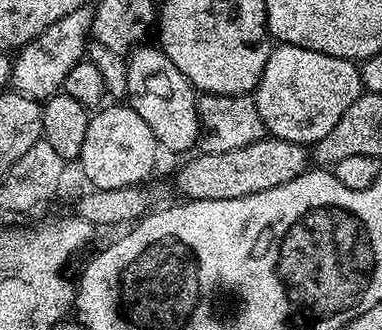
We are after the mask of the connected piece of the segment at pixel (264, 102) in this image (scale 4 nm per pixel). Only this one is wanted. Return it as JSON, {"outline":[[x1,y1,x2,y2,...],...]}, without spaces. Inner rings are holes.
{"outline":[[293,44,273,47,266,62,266,70,262,70,262,78,254,93,258,114,267,135,305,146,317,144,326,138,326,134,334,130,338,118,342,118,342,114,354,106,361,94,357,61,318,54]]}

